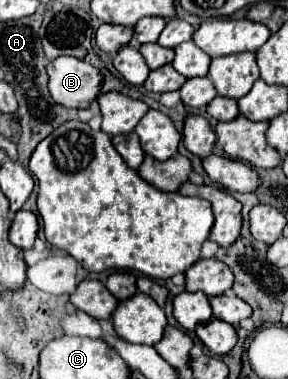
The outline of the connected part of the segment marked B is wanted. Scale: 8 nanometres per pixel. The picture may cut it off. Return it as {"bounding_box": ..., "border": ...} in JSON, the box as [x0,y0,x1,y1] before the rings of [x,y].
{"bounding_box":[48,56,102,108],"border":[[[60,56],[48,64],[50,96],[66,108],[88,108],[100,94],[102,74],[98,68],[72,58]]]}

